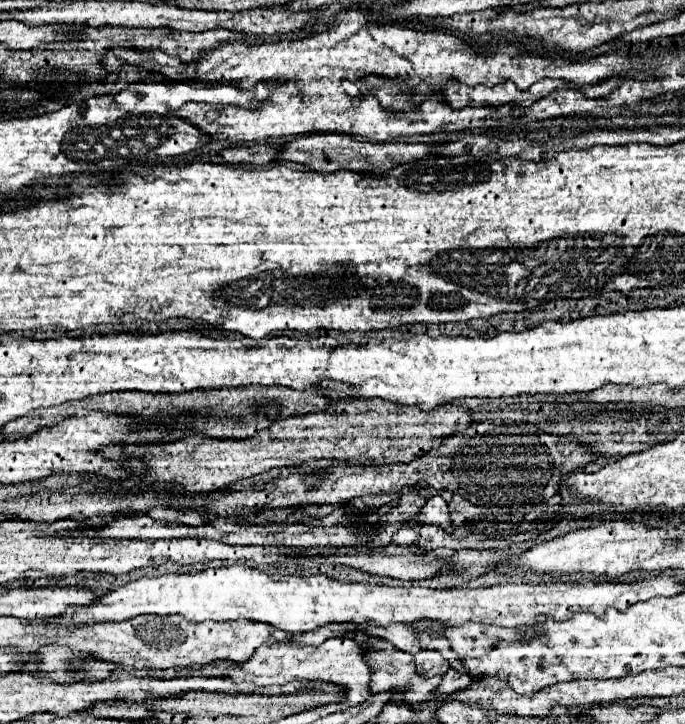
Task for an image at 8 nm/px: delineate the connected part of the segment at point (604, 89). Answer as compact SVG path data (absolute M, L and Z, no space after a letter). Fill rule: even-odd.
M615 76L615 78L611 78L611 80L605 80L603 84L597 84L597 86L591 86L591 88L583 88L583 92L585 92L587 96L605 96L605 94L609 94L613 88L617 88L619 84L621 84L621 78Z

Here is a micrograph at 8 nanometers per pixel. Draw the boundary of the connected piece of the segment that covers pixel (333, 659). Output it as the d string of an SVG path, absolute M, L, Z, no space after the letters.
M331 638L319 646L301 646L301 644L271 644L261 646L253 652L253 656L229 668L225 672L233 682L253 682L255 686L283 686L291 680L311 680L311 682L331 682L353 692L353 704L363 700L363 688L369 684L369 668L363 656L363 648L355 644L355 640L339 640Z

